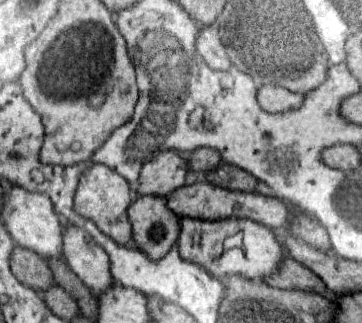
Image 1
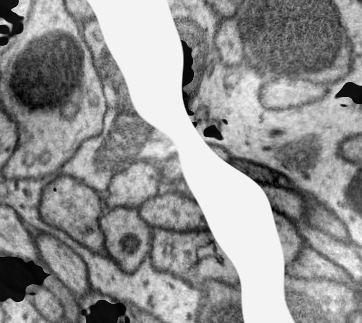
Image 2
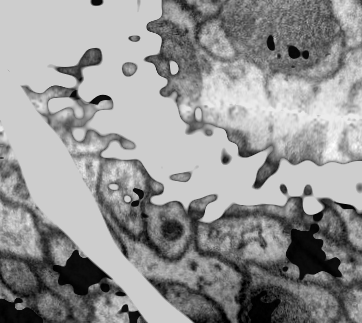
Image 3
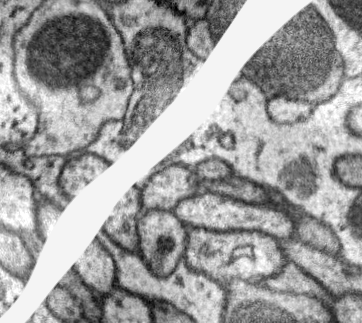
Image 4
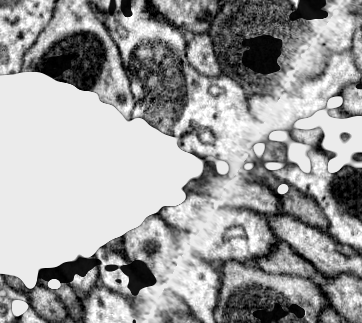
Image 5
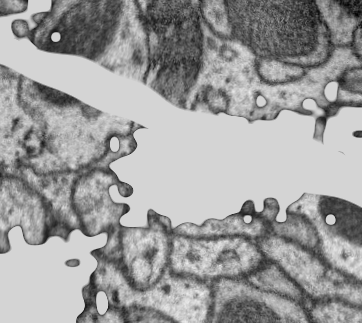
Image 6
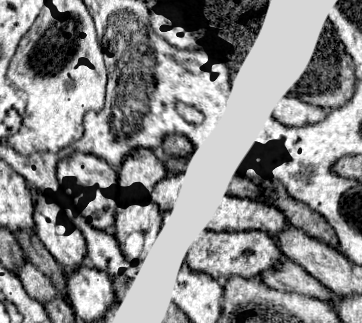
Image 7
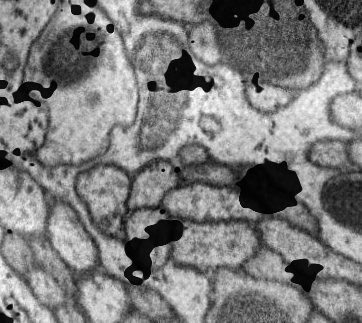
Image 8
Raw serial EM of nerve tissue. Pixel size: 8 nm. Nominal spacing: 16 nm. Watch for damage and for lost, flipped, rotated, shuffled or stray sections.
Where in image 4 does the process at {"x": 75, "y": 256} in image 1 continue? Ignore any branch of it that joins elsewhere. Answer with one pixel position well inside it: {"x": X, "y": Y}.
{"x": 92, "y": 262}

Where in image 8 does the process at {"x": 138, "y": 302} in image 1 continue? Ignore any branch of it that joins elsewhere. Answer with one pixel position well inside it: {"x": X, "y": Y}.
{"x": 105, "y": 302}

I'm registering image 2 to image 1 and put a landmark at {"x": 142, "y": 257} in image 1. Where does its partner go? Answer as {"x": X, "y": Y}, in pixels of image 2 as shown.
{"x": 117, "y": 266}

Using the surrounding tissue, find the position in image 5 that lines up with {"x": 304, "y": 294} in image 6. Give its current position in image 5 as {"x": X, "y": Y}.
{"x": 314, "y": 269}

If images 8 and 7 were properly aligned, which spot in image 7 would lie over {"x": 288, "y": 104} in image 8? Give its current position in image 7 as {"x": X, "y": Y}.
{"x": 318, "y": 121}

